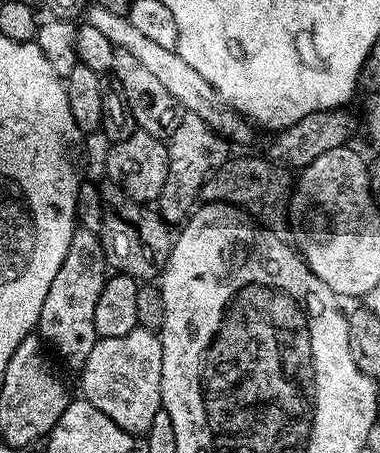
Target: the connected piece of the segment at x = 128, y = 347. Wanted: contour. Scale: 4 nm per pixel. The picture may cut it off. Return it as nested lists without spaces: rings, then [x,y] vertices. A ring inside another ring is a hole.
[[[137,328],[126,336],[97,338],[86,364],[78,371],[79,393],[98,412],[106,412],[118,428],[133,436],[147,435],[154,416],[162,409],[162,344],[157,331]]]

